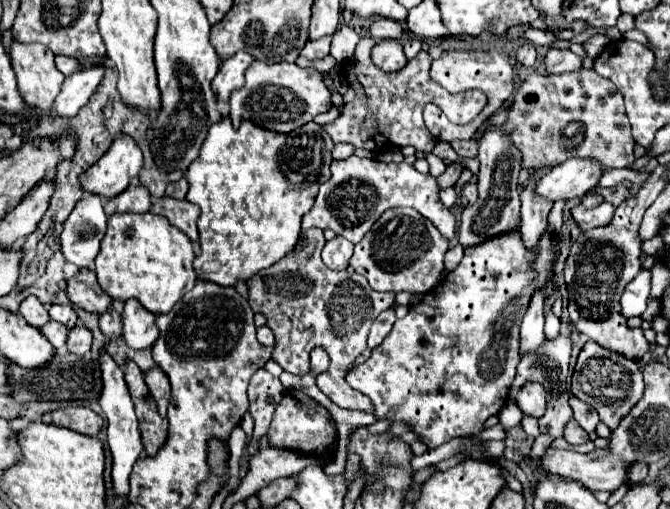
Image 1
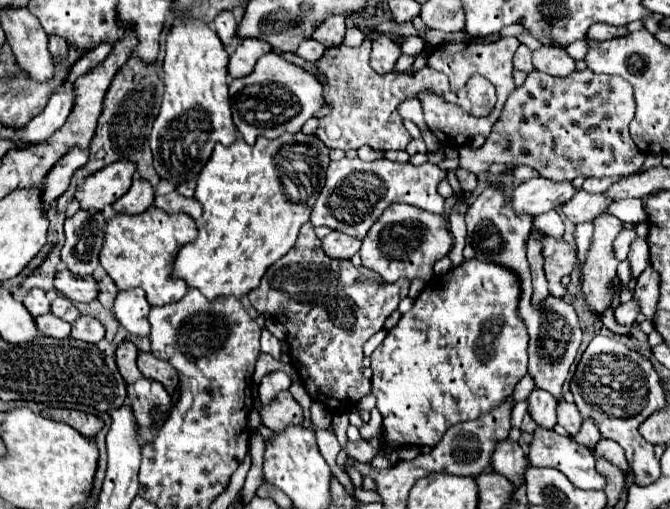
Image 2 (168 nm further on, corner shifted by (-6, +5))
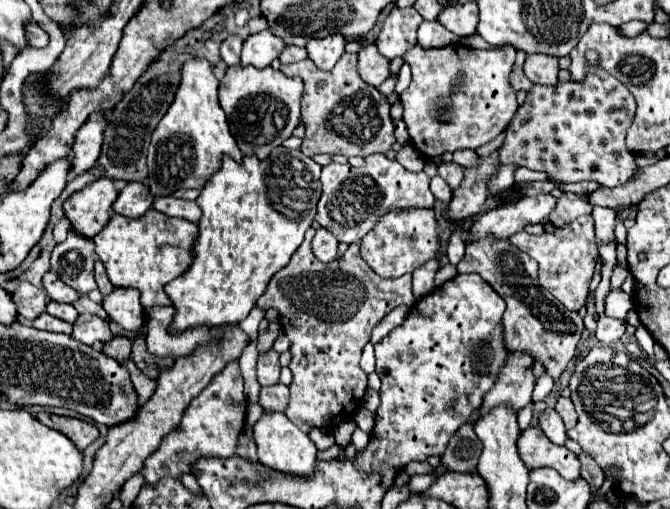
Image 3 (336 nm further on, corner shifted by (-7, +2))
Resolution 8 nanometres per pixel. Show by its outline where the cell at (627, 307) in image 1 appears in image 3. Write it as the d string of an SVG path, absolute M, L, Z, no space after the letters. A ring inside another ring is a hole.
M600 316L598 318L598 328L596 328L596 338L602 344L614 344L622 338L626 332L626 320L610 318L610 316Z

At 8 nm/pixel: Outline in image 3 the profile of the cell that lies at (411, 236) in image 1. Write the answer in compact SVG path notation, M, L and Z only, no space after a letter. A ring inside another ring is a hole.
M412 208L386 214L380 218L380 226L372 230L360 242L360 252L366 264L382 278L398 278L400 274L414 272L418 266L428 262L428 258L436 258L440 252L438 238L438 220L433 209Z

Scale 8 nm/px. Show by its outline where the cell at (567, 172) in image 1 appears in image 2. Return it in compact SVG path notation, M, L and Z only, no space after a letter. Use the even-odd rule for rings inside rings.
M537 177L537 179L525 181L513 189L511 205L517 215L537 217L555 207L561 207L573 195L575 195L575 189L573 189L571 181L553 183L549 179Z

